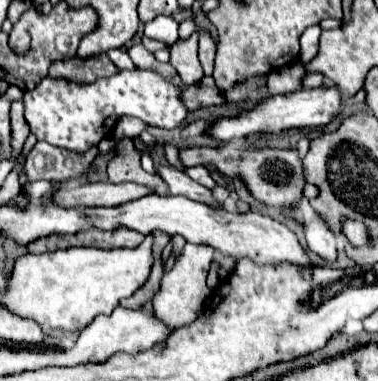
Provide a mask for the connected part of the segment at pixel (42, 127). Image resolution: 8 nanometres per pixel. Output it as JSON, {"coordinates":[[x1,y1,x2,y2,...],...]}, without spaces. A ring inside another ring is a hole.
{"coordinates":[[141,68,119,70,111,78,97,78,91,84,77,84,63,76,47,76,37,84,37,88,25,92,25,120,39,140,67,150,85,152,109,136,117,118,125,114,165,130,177,128,187,116,179,86,185,86,179,76,167,80,153,70]]}

